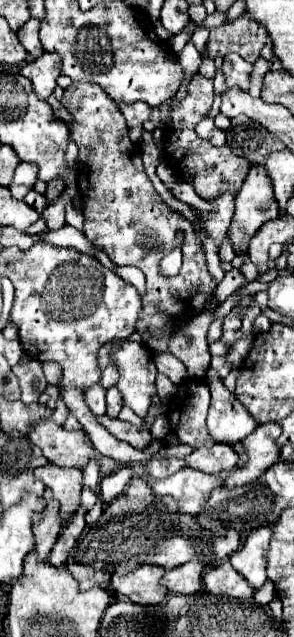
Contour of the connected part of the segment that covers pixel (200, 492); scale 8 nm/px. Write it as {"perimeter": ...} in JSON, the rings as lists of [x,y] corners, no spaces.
{"perimeter":[[[180,469],[170,477],[154,479],[152,491],[158,497],[172,497],[178,503],[178,511],[182,513],[200,513],[204,501],[208,499],[210,491],[214,487],[220,487],[220,479],[224,479],[228,473],[220,475],[208,475],[196,469]]]}

